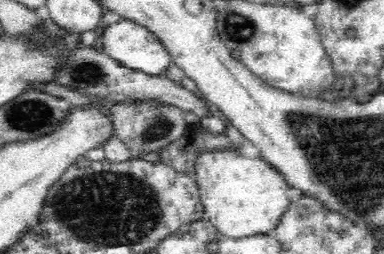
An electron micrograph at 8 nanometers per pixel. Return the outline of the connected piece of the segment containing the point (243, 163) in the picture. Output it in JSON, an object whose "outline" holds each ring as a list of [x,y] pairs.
{"outline":[[[206,147],[195,156],[198,194],[204,204],[202,218],[210,220],[220,234],[238,235],[272,231],[289,204],[288,183],[276,166],[262,156],[249,158],[239,147]]]}

